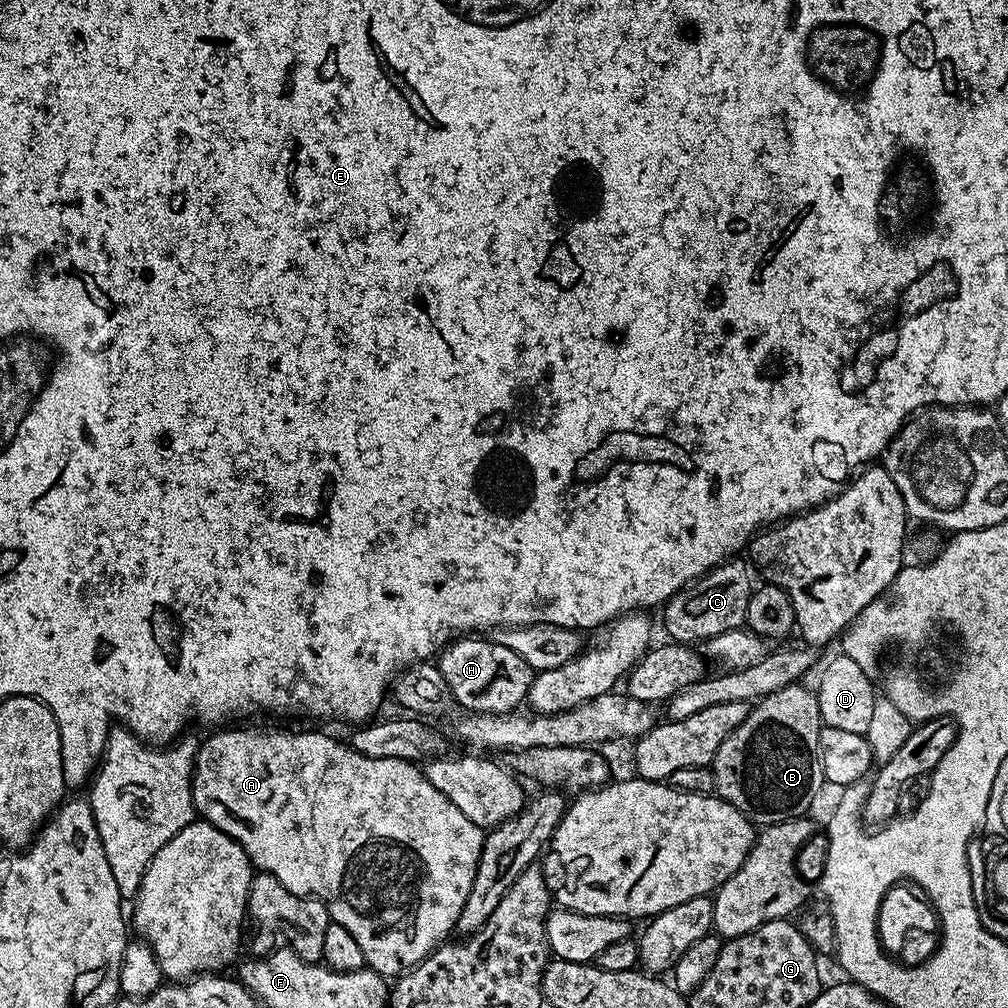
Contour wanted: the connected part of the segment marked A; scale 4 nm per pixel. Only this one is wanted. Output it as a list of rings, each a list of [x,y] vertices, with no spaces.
[[[246,728],[220,731],[224,730],[213,731],[216,733],[208,741],[205,739],[197,752],[192,776],[193,806],[203,819],[246,850],[253,869],[269,872],[278,878],[278,882],[282,882],[290,894],[314,896],[324,903],[331,923],[346,926],[346,930],[350,930],[350,935],[357,940],[365,965],[385,978],[395,978],[405,970],[415,968],[451,937],[448,935],[453,935],[459,914],[470,895],[486,832],[470,822],[470,818],[466,818],[466,814],[462,814],[462,810],[458,810],[458,806],[454,806],[454,802],[450,802],[442,790],[434,790],[415,763],[398,758],[367,757],[345,743],[339,744],[324,732],[250,732]]]

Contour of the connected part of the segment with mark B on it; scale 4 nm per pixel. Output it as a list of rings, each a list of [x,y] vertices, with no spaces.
[[[800,682],[790,684],[749,707],[748,717],[742,726],[731,732],[722,746],[718,746],[710,765],[716,779],[715,795],[730,802],[730,806],[760,826],[807,817],[814,796],[825,780],[818,746],[822,723],[817,693],[804,686]]]

